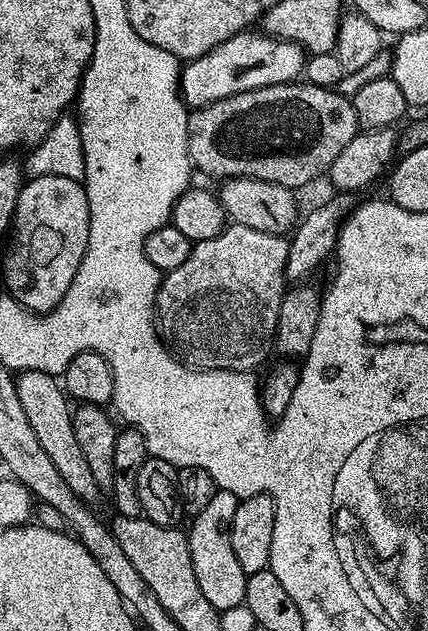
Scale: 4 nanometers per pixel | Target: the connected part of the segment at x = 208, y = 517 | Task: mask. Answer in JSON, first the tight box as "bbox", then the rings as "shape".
{"bbox":[188,490,248,612],"shape":[[[218,490],[208,500],[207,506],[200,508],[198,514],[193,515],[194,522],[188,529],[190,540],[190,551],[192,552],[192,572],[196,572],[196,584],[200,584],[200,592],[204,592],[204,600],[212,604],[219,612],[228,608],[236,608],[243,605],[246,600],[246,579],[248,575],[244,568],[240,568],[240,563],[236,560],[236,555],[232,553],[232,540],[230,539],[230,529],[232,528],[232,516],[236,516],[236,508],[240,499],[232,492]]]}

